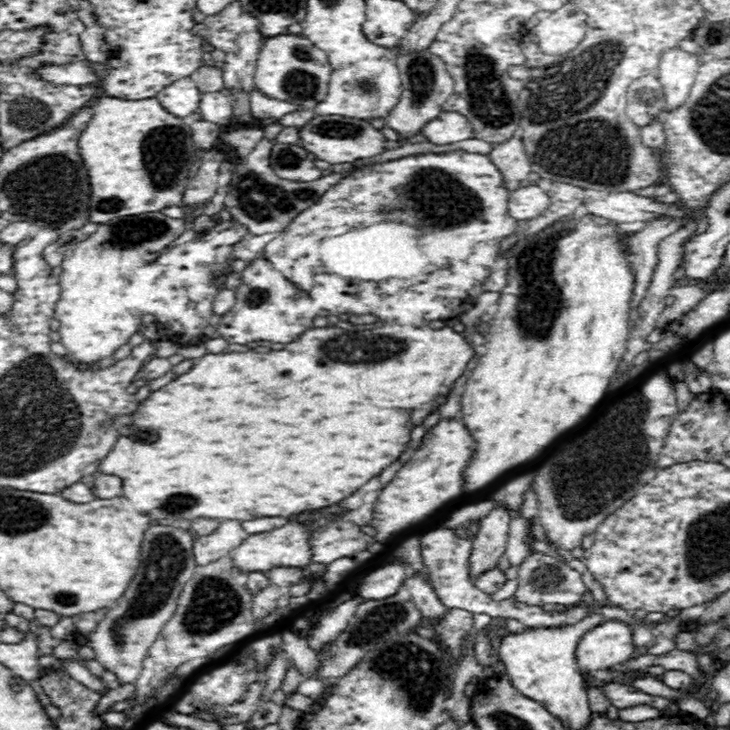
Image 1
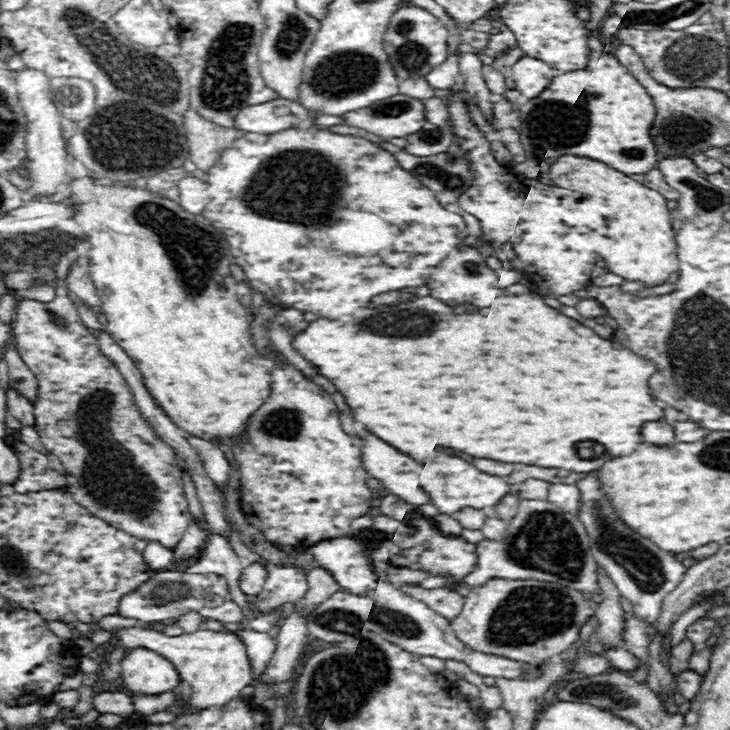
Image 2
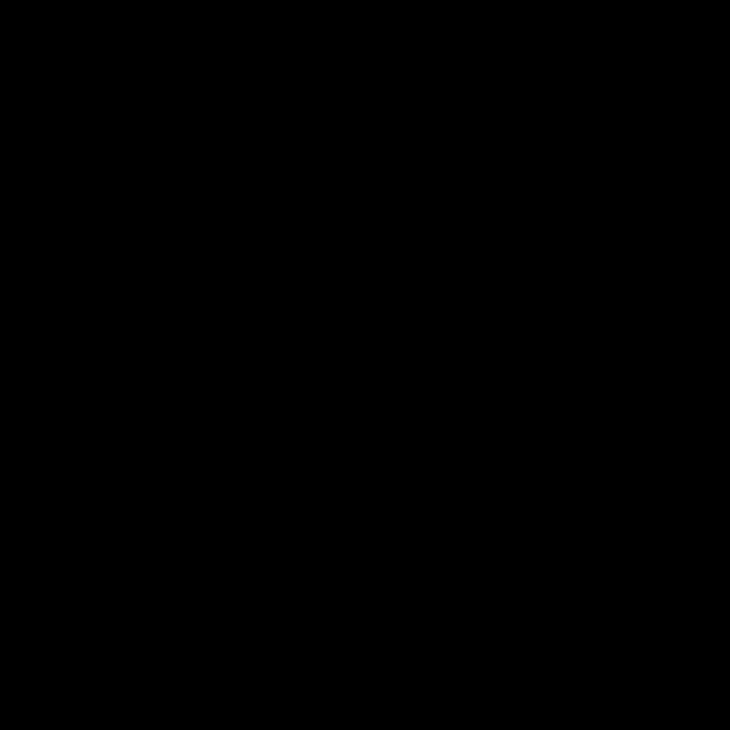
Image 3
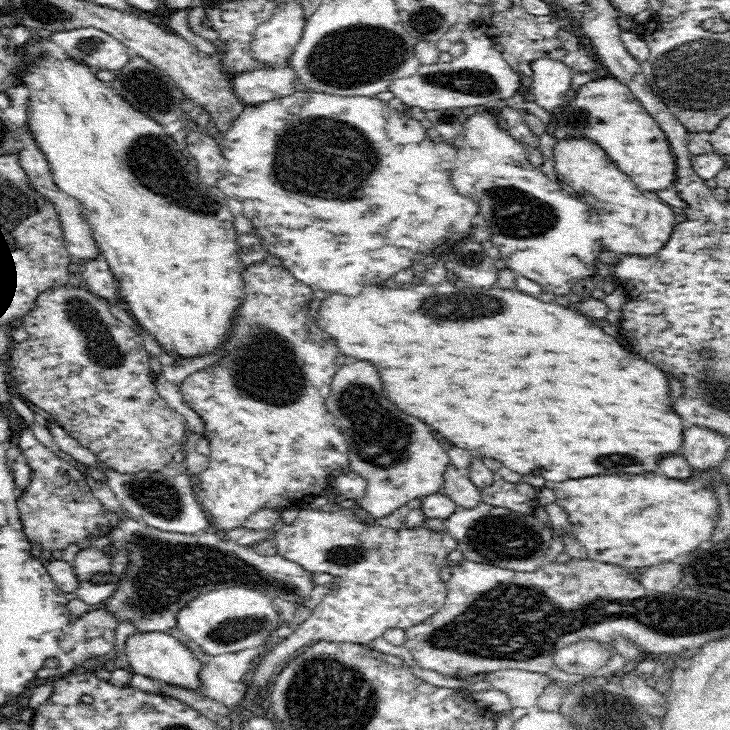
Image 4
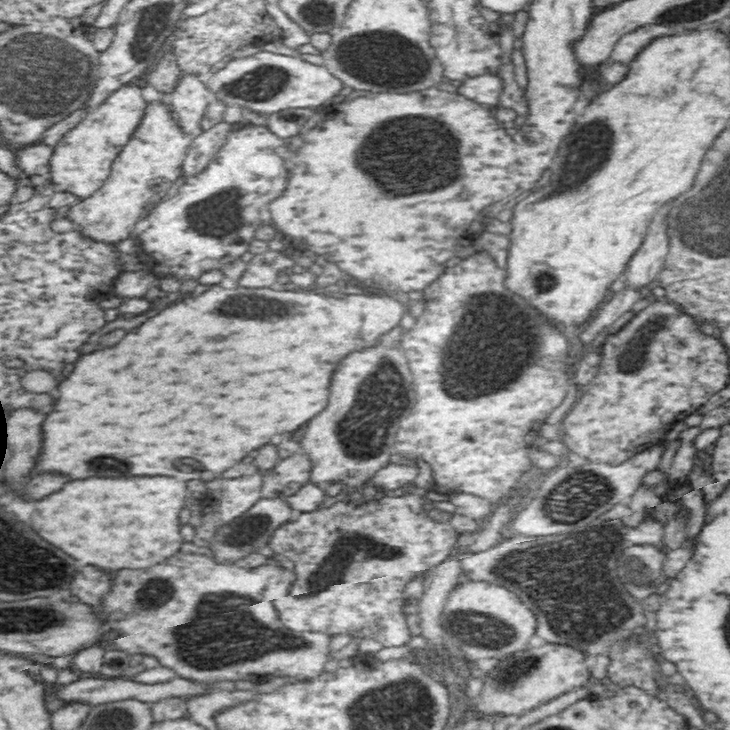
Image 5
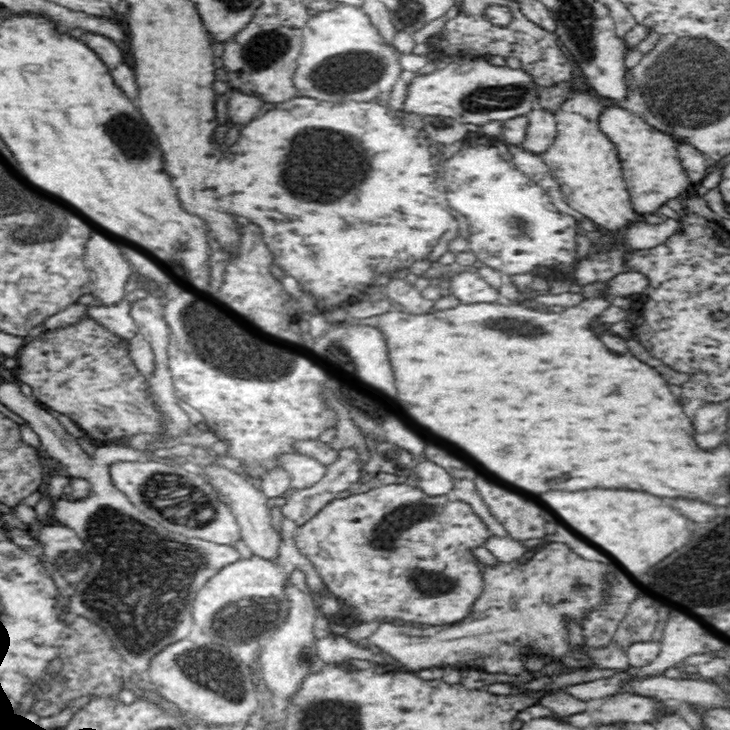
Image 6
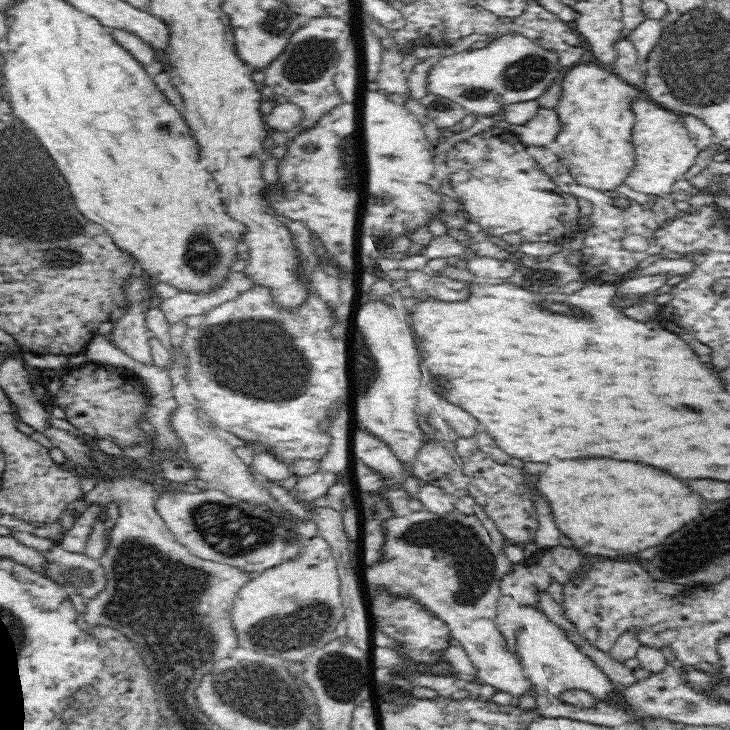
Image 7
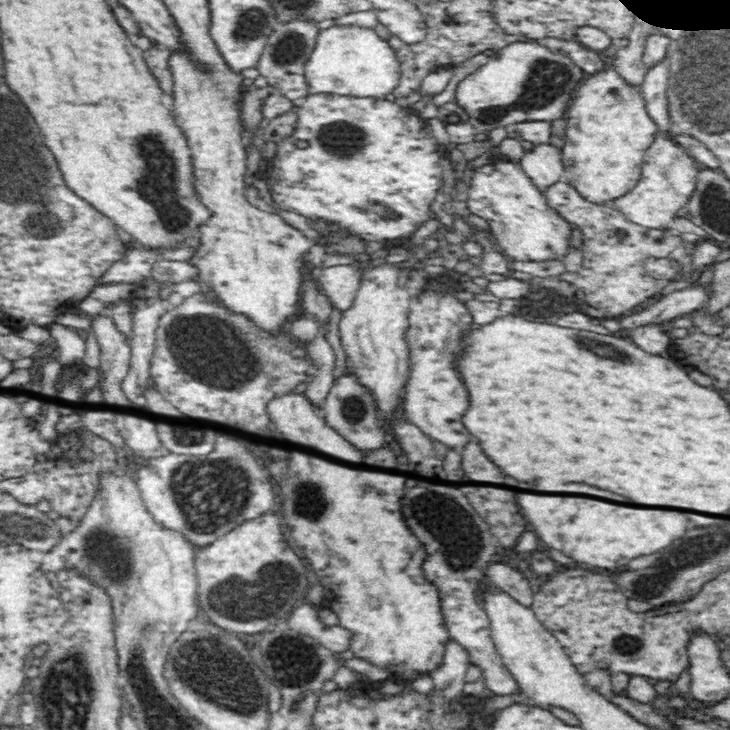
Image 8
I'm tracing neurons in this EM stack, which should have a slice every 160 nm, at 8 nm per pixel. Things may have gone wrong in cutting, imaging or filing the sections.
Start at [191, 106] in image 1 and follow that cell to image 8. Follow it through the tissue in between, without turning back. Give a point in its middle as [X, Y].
[543, 165]

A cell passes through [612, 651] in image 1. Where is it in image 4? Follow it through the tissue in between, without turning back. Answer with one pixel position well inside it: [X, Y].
[160, 657]

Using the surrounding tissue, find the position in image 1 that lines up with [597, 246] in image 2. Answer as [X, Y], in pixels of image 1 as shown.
[141, 303]

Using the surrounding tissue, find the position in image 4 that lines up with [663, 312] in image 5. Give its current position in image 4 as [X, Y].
[74, 315]

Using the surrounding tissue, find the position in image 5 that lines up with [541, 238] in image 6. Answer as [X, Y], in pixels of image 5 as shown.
[191, 228]

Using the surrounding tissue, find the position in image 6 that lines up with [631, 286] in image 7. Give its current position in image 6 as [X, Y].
[615, 312]

